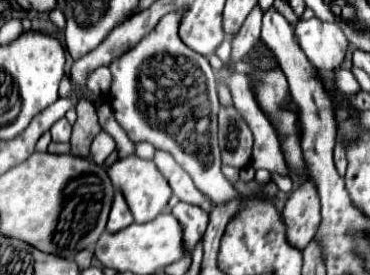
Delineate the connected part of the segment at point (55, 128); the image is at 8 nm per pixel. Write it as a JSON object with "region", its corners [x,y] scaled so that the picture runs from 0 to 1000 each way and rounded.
{"region":[[[168,425],[162,440],[151,440],[135,469],[141,484],[141,513],[189,513],[189,484],[195,484],[195,462],[189,447],[178,440],[178,425]]]}

